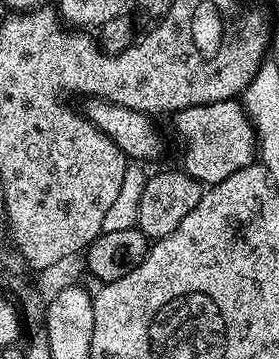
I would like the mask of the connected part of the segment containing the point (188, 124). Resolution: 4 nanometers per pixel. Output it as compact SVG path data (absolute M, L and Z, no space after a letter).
M225 99L208 105L196 105L173 112L174 131L182 142L181 170L203 185L213 185L240 173L240 169L255 162L258 141L254 124L246 116L238 99Z

